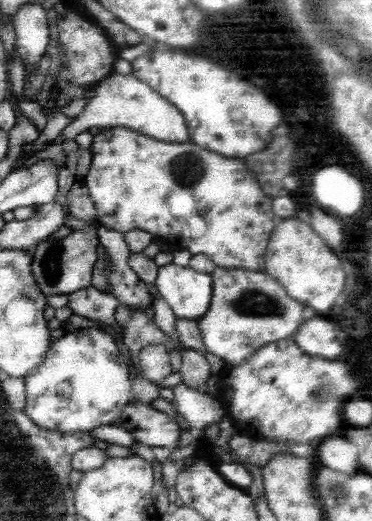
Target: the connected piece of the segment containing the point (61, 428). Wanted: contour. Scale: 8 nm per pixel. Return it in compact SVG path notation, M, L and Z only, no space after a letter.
M87 327L56 335L56 340L39 365L24 379L26 402L22 414L27 414L33 423L47 431L65 435L89 432L101 425L114 425L121 415L121 409L133 399L126 358L120 353L115 337L100 327Z

